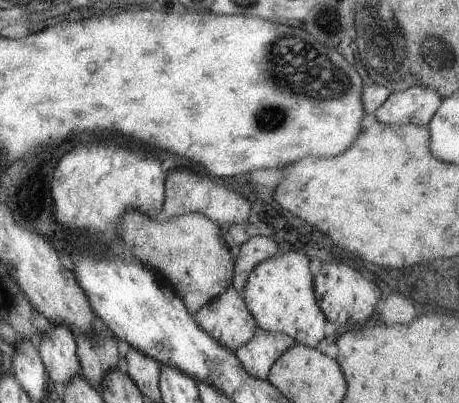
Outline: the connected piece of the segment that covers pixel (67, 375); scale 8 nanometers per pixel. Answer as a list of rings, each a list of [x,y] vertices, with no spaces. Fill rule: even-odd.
[[[53,326],[51,335],[40,332],[38,335],[41,337],[38,352],[49,381],[69,384],[71,379],[82,375],[75,337],[68,328]]]

